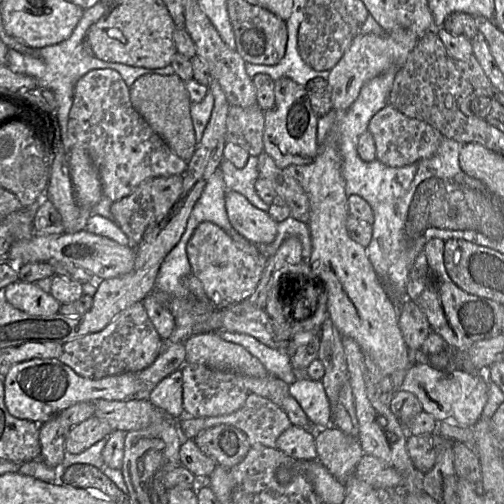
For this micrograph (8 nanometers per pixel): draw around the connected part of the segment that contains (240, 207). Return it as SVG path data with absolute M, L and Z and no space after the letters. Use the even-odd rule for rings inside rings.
M227 190L225 208L232 227L248 241L268 244L275 239L278 223L267 212L252 205L242 194Z

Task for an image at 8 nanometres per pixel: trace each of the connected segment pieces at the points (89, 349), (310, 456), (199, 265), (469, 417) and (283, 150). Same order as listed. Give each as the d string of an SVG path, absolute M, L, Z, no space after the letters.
M137 302L117 315L104 329L86 334L62 345L59 360L79 376L98 380L123 373L138 373L151 366L164 349L142 302Z
M291 426L277 439L276 448L296 460L315 461L317 451L314 435L298 426Z
M210 221L198 225L186 245L192 274L202 283L216 307L237 304L249 298L258 286L269 257L242 249L221 227Z
M416 364L407 370L400 390L412 393L420 401L423 411L438 422L452 421L463 427L473 427L487 402L488 380L485 373L437 370L428 364Z
M284 77L275 82L274 94L274 106L264 111L264 152L282 170L291 165L307 165L312 163L320 148L317 136L319 116L311 108L305 86Z

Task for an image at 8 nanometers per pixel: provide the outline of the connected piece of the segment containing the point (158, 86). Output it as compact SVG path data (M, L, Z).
M145 74L129 87L129 97L133 108L151 129L177 156L188 162L196 149L197 141L190 115L192 103L185 82L175 74Z

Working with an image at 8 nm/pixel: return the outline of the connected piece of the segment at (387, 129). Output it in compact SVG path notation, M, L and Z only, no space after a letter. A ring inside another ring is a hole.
M386 105L371 118L367 132L373 136L375 142L376 160L395 168L430 158L436 153L444 138L427 123L407 117L391 105Z

